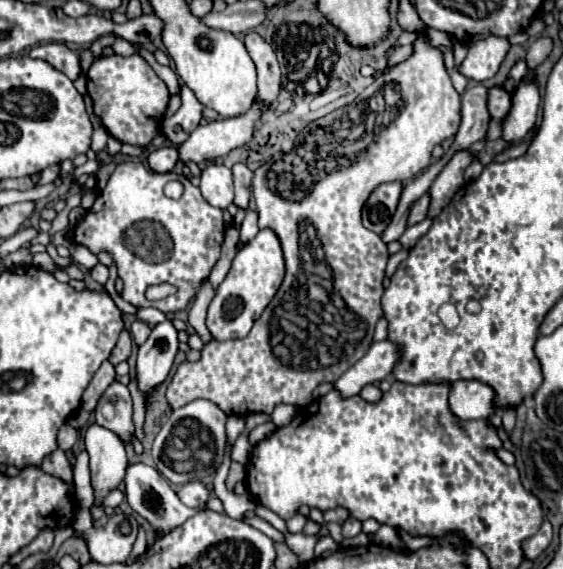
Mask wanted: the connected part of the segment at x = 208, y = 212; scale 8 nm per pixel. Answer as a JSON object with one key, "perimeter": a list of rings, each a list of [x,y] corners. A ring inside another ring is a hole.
{"perimeter":[[[133,161],[117,165],[109,183],[99,193],[93,207],[85,213],[83,221],[79,221],[71,229],[71,241],[73,243],[87,247],[95,255],[99,255],[101,251],[107,251],[113,257],[113,261],[117,265],[117,273],[119,273],[119,277],[125,285],[125,289],[123,289],[125,301],[129,301],[135,307],[155,307],[163,313],[181,311],[195,297],[199,285],[209,277],[213,265],[219,259],[219,249],[221,249],[223,237],[225,237],[225,223],[223,223],[223,217],[221,217],[221,209],[209,205],[203,199],[199,187],[193,187],[185,175],[155,173],[155,171],[147,169],[143,163],[133,163]],[[173,179],[181,181],[183,187],[185,187],[183,195],[177,201],[165,197],[165,193],[163,193],[163,187]],[[161,283],[171,283],[179,291],[175,295],[169,295],[167,299],[149,301],[145,297],[147,287],[161,285]]]}

